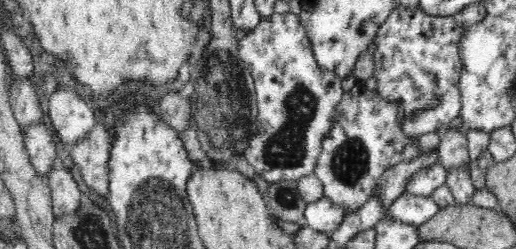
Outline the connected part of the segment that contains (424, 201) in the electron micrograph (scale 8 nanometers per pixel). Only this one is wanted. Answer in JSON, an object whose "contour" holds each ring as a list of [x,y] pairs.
{"contour":[[[404,192],[390,205],[388,214],[397,221],[418,226],[430,220],[440,209],[431,196],[416,196]]]}

